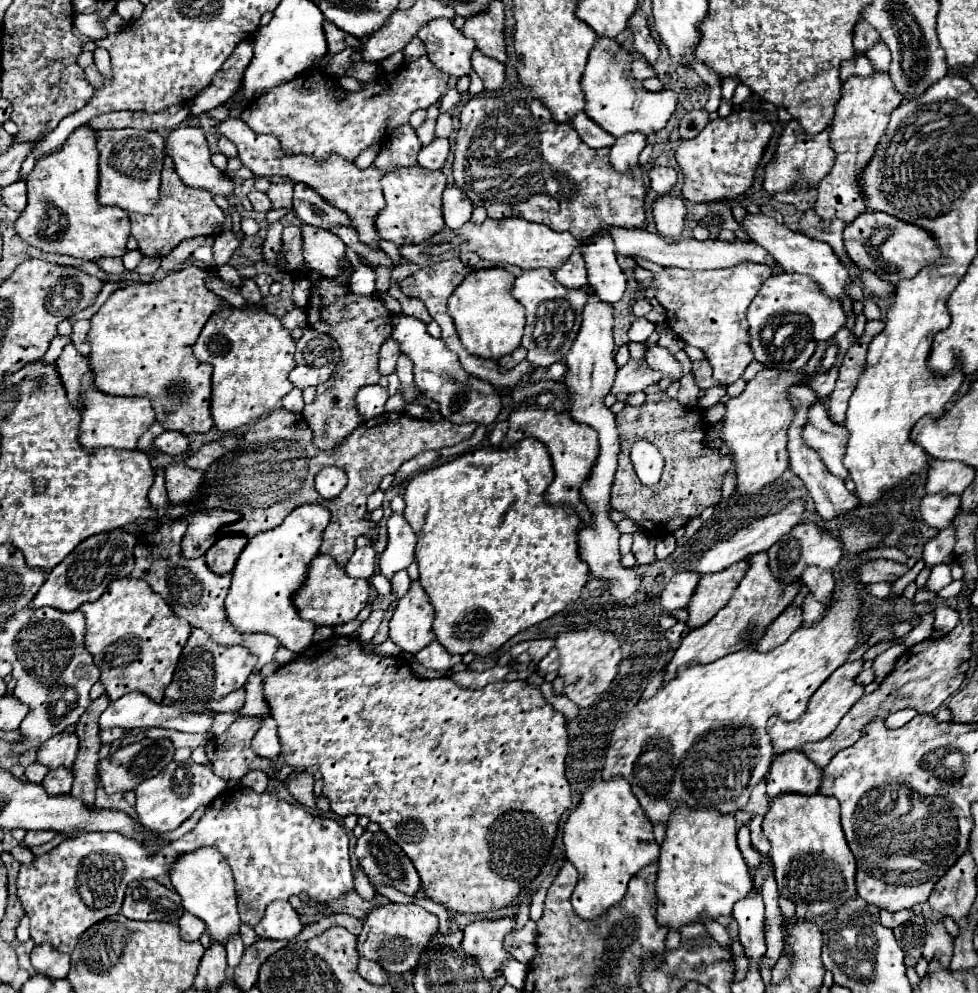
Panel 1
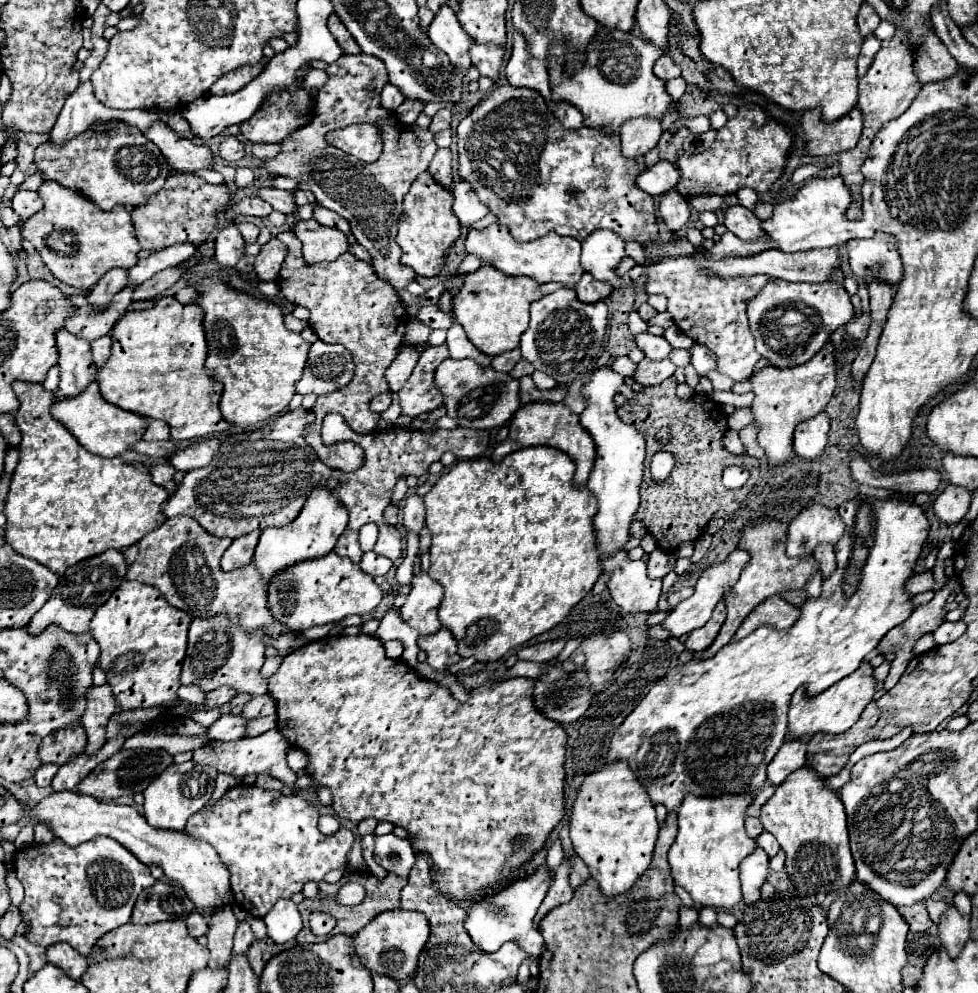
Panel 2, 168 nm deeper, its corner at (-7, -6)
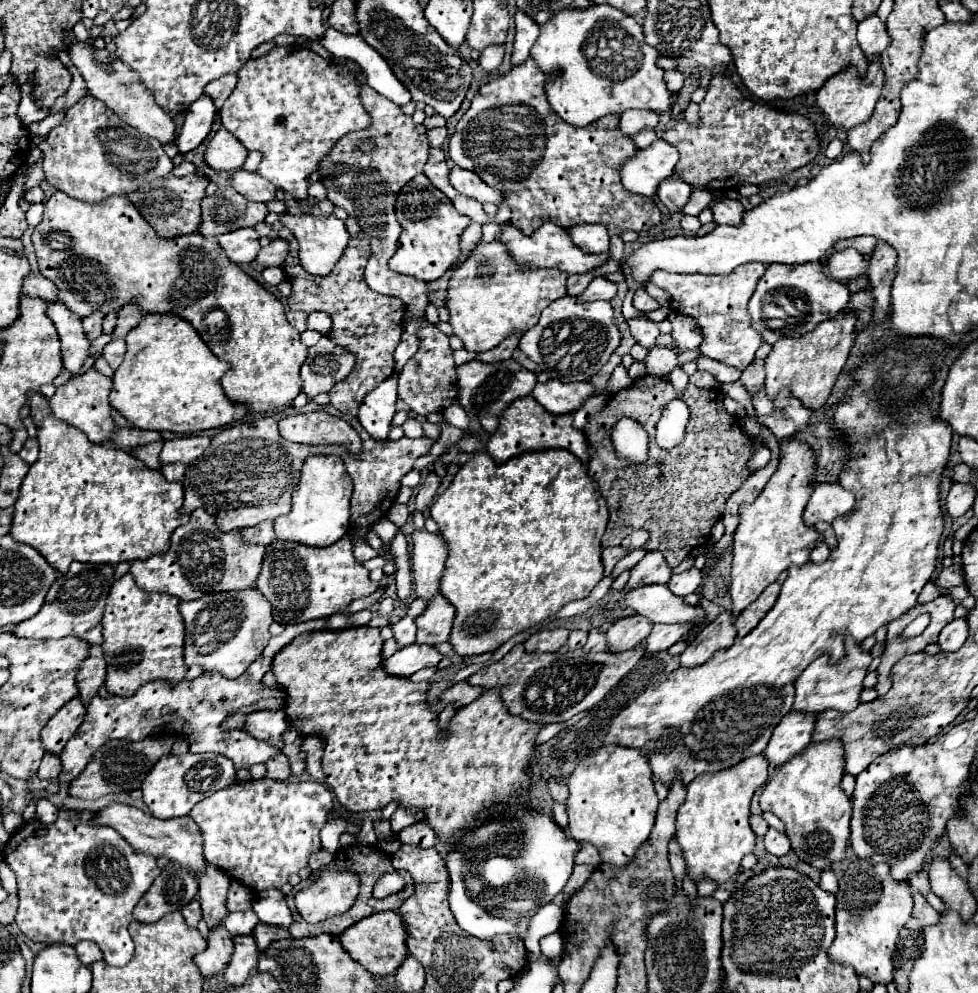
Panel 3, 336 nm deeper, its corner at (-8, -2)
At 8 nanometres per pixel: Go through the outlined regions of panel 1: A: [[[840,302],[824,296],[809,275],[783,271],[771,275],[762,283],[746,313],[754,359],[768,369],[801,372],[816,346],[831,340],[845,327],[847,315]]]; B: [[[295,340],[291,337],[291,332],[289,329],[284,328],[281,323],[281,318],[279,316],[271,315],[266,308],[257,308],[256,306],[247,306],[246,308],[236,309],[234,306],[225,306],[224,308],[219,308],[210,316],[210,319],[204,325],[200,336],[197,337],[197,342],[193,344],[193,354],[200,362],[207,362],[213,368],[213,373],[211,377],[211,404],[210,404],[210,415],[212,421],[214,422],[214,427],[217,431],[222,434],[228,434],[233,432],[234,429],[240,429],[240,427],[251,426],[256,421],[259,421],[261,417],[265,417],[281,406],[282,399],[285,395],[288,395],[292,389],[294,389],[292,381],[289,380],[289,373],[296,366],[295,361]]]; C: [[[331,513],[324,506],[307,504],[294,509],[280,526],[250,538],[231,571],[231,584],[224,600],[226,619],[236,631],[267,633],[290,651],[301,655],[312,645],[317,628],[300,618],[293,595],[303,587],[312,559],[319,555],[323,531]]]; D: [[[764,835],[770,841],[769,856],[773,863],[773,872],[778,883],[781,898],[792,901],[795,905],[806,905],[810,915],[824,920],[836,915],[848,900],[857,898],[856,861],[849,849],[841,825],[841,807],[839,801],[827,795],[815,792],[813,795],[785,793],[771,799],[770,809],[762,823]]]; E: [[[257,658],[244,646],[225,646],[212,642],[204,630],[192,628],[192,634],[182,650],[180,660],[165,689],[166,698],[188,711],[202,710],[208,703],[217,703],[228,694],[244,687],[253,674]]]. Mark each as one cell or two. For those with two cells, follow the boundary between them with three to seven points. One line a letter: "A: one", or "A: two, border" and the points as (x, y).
A: one
B: one
C: one
D: one
E: one

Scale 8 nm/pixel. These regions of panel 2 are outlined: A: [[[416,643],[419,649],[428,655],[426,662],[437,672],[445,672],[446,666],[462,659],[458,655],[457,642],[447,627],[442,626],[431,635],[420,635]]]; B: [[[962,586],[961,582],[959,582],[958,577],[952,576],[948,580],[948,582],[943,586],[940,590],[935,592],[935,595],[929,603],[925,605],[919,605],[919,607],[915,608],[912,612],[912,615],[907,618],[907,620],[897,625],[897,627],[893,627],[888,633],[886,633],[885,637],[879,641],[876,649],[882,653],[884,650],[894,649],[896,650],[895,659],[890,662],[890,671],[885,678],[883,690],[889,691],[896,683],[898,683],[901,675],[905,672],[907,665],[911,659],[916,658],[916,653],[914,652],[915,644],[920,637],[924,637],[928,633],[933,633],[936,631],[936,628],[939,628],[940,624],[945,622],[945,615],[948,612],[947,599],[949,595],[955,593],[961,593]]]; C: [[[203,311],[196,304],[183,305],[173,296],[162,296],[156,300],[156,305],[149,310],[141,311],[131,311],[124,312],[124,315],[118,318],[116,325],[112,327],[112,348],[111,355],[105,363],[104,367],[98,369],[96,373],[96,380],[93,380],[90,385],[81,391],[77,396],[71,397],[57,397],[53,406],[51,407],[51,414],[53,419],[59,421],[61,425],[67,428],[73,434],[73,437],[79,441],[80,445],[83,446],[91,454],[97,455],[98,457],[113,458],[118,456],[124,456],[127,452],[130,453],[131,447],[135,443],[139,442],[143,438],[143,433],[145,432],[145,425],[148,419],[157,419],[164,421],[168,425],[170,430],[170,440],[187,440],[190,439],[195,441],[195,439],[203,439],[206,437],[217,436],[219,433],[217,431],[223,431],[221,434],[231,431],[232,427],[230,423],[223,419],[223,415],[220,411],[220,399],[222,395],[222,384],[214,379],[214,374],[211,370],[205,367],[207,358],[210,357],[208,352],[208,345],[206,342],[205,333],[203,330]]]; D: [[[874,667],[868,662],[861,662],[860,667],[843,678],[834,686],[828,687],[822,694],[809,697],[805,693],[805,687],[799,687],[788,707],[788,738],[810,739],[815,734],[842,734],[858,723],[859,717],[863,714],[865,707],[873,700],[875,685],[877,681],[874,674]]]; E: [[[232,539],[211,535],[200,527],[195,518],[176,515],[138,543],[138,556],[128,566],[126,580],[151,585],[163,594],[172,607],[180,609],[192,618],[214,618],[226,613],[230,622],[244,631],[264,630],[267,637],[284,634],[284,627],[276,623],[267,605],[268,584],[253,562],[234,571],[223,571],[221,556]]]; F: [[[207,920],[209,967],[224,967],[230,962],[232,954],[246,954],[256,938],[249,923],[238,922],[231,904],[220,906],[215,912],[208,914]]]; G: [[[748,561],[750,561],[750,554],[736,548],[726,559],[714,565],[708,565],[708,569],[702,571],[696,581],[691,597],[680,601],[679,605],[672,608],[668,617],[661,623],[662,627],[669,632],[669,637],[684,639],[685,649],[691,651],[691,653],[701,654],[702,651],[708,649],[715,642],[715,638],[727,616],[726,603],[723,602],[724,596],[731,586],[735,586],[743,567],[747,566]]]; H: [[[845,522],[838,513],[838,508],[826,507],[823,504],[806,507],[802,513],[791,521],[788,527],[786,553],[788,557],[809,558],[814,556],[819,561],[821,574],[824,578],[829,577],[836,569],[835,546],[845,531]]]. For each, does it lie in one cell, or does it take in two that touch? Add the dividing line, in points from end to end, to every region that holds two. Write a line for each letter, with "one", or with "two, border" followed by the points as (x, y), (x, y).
A: one
B: one
C: two, border (96, 380), (99, 385), (100, 394), (107, 401), (143, 416), (147, 420)
D: one
E: one
F: two, border (238, 922), (232, 938), (232, 953)
G: two, border (722, 601), (715, 606), (704, 625), (693, 629), (684, 639)
H: two, border (834, 547), (829, 542), (821, 542), (811, 552), (812, 555)

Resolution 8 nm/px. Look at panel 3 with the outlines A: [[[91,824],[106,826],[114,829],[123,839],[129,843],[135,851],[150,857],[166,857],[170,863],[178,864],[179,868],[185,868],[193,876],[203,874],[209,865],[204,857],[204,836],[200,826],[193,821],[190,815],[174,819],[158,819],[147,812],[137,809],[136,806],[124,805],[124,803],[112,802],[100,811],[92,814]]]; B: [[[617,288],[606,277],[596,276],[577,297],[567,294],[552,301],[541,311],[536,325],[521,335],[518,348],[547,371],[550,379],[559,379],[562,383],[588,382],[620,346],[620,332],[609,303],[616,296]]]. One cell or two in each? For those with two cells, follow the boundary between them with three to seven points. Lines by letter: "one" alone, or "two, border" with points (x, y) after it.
A: one
B: two, border (576, 297), (581, 302), (598, 299), (608, 302)

